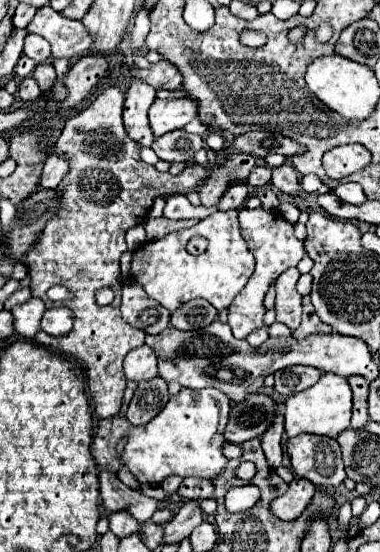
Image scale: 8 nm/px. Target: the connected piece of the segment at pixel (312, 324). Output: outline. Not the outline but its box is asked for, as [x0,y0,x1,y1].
[292,297,332,339]

